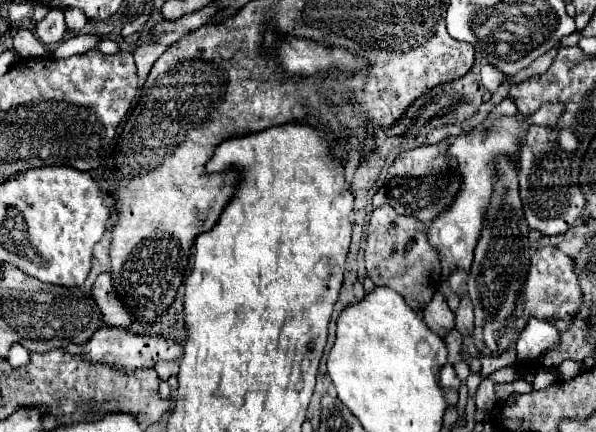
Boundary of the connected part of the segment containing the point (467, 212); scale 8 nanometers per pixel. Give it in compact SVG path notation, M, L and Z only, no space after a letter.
M544 104L536 114L532 114L530 118L500 118L496 120L494 128L490 132L482 132L480 128L472 134L462 134L462 136L450 136L450 148L448 148L448 156L450 158L458 158L458 168L462 172L462 190L458 192L454 204L440 216L436 218L432 224L428 224L428 240L432 246L438 248L440 252L440 260L442 260L442 276L450 276L452 270L456 268L464 268L470 270L472 264L472 256L474 256L474 246L476 240L480 236L480 228L484 222L484 210L488 208L488 200L492 194L492 180L496 176L494 164L496 164L496 156L498 154L512 154L516 156L516 152L520 150L520 138L524 138L528 124L540 124L540 126L554 126L556 124L556 116L560 116L560 104Z

